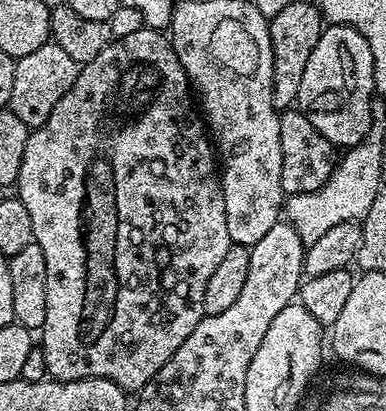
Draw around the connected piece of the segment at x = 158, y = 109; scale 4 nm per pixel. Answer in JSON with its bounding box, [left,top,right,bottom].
[17,27,233,391]

